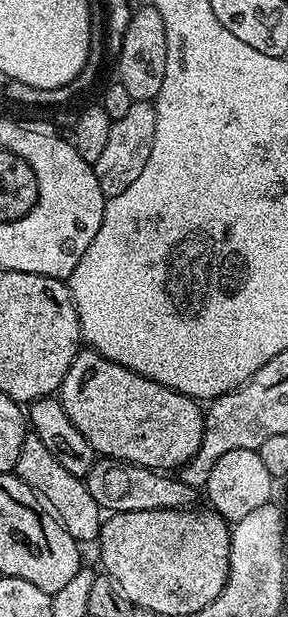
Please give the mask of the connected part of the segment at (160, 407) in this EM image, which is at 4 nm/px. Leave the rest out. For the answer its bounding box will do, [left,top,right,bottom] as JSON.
[59,351,205,471]

